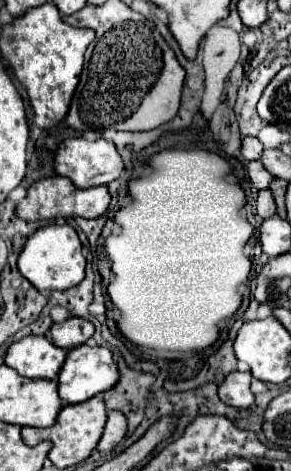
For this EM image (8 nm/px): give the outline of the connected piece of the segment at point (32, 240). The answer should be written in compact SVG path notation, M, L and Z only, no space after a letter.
M48 225L38 229L34 235L28 237L20 257L18 269L20 273L40 291L66 291L78 285L84 279L86 259L82 257L82 245L76 231L70 225Z

